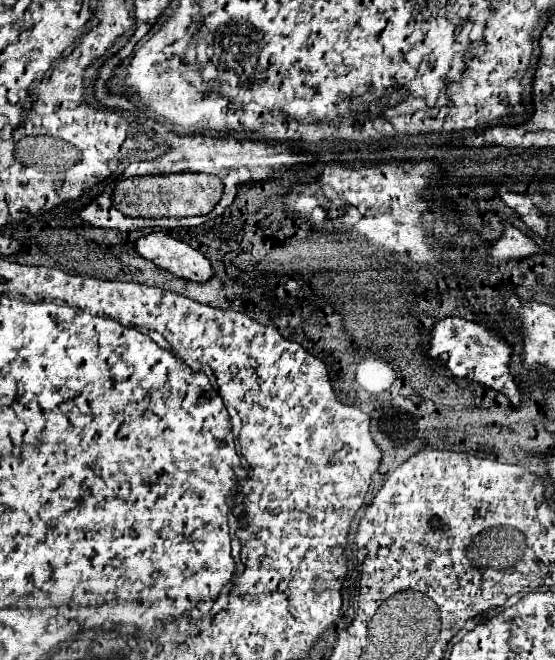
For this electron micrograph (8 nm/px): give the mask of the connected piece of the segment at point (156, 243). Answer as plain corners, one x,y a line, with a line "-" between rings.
150,232
146,236
140,236
134,240
134,250
174,276
194,282
206,282
212,278
210,262
198,250
182,240
172,238
170,234

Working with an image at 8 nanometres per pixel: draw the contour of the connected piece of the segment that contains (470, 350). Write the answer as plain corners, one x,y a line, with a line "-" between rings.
444,318
432,326
430,342
428,342
428,356
438,358
442,352
448,354
448,370
456,378
468,378
474,382
480,382
488,388
494,388
510,398
510,402
520,402
520,390
516,380
510,376
508,370
508,358
512,348
494,332
486,330
480,324
468,322
464,318

